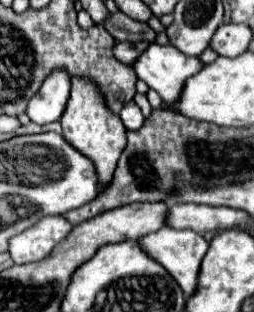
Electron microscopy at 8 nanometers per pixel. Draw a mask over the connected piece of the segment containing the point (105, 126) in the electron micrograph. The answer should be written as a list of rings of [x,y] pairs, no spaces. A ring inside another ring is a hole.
[[[72,80],[70,100],[60,118],[60,124],[62,124],[64,140],[70,146],[78,148],[80,154],[84,154],[86,158],[90,158],[94,162],[94,168],[98,174],[98,184],[100,186],[108,184],[114,176],[118,158],[126,146],[126,128],[118,120],[118,116],[110,114],[102,96],[98,96],[98,88],[94,88],[94,84],[90,84],[88,80]]]

